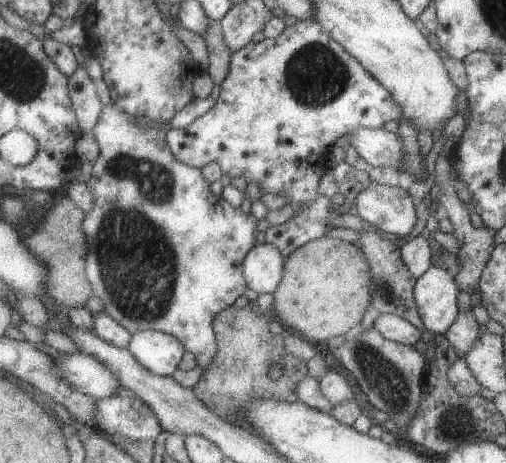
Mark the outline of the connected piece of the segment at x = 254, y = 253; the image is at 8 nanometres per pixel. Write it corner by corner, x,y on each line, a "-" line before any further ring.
267,242
256,245
244,261
248,288
258,294
273,294
283,278
283,255

